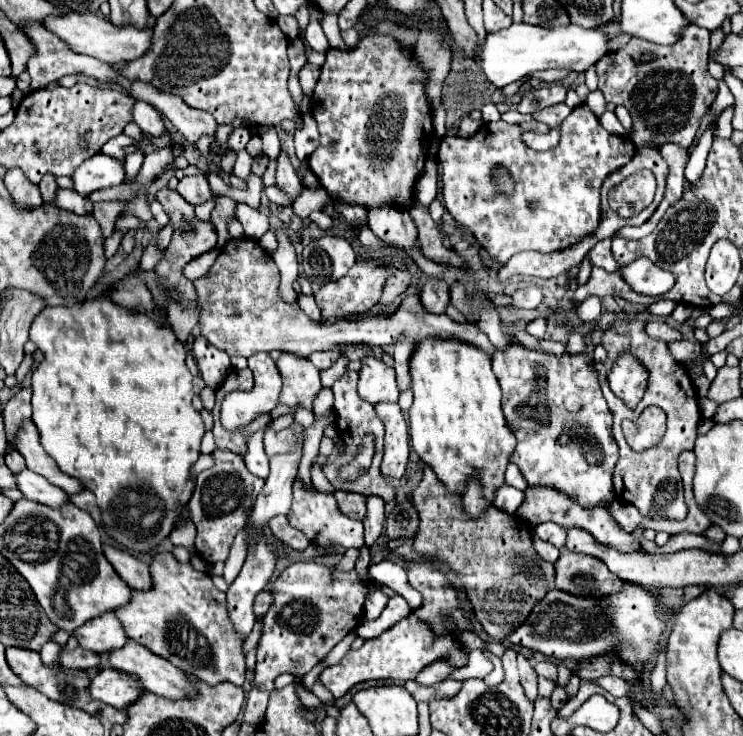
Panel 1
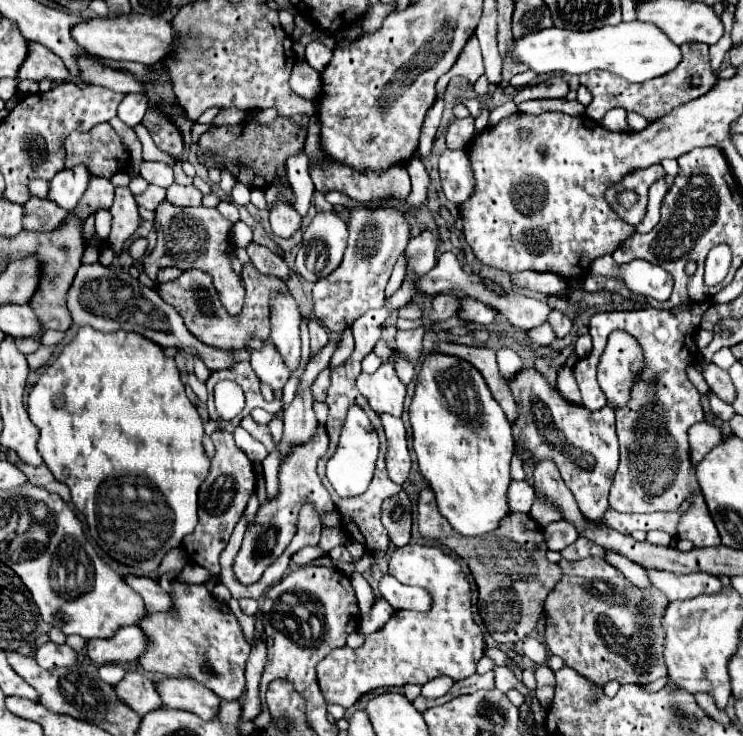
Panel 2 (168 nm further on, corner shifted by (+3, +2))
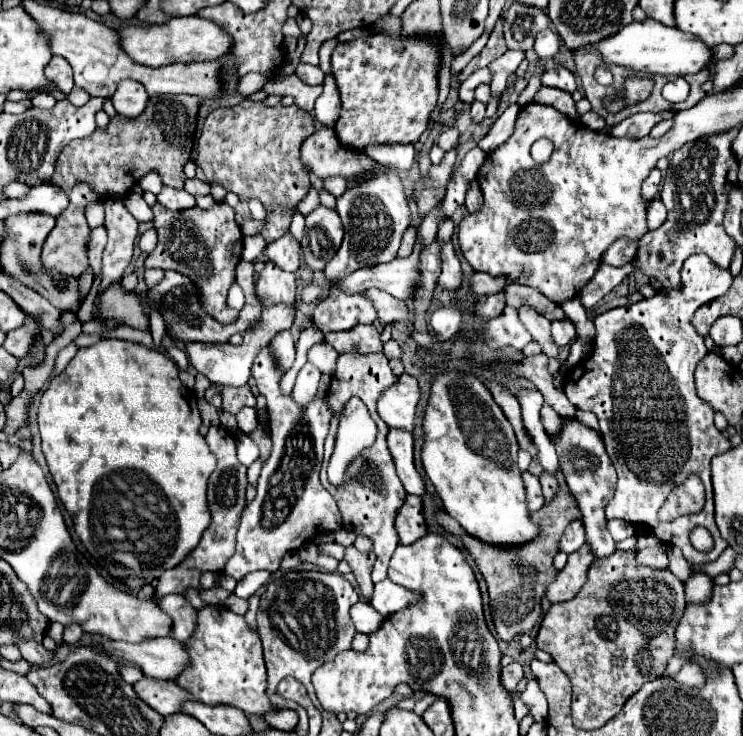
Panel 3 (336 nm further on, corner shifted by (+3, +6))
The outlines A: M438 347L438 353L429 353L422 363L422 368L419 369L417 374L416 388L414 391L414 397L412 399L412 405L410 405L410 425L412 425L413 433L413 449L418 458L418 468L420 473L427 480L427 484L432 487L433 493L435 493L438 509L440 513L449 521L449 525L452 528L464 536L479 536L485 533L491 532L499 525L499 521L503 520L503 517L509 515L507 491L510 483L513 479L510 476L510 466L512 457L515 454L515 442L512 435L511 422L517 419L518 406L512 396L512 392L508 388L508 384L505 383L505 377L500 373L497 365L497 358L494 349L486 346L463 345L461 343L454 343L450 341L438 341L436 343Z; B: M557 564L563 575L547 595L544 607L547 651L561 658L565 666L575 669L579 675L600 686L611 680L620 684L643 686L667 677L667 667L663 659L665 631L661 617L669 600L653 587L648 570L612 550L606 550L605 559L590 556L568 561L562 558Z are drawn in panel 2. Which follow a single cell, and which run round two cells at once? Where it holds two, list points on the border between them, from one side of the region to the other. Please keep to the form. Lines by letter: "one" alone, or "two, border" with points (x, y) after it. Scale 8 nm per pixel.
A: two, border (439, 352), (454, 354), (472, 364), (483, 377), (491, 392), (491, 396), (511, 421)
B: two, border (605, 559), (635, 586), (643, 589), (652, 587)

